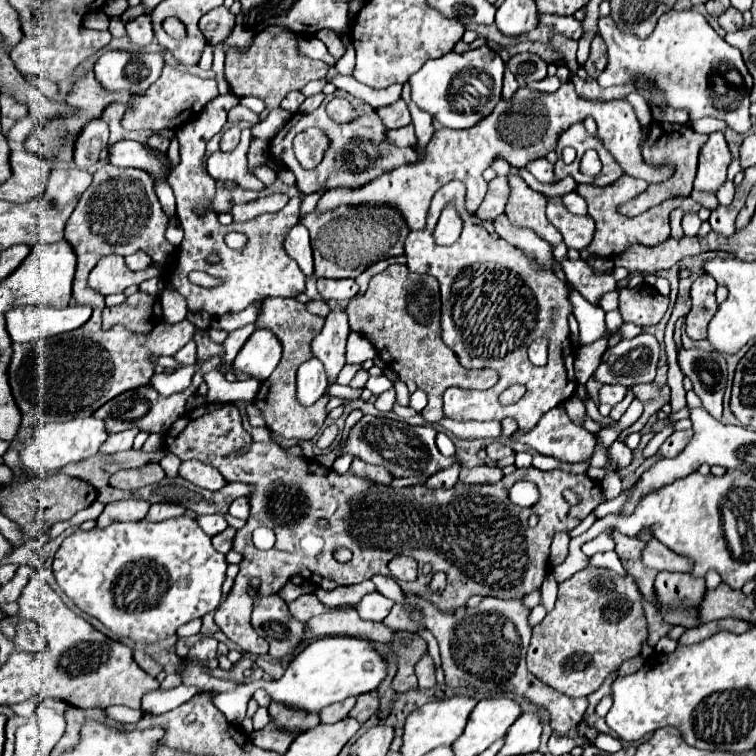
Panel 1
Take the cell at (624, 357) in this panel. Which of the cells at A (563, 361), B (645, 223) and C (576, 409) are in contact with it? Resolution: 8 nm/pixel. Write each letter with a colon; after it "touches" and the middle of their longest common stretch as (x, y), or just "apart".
A: apart
B: apart
C: apart

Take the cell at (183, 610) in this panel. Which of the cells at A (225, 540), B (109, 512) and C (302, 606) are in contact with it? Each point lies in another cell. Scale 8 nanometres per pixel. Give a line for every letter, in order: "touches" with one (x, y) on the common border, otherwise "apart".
A: touches (215, 549)
B: touches (119, 521)
C: apart

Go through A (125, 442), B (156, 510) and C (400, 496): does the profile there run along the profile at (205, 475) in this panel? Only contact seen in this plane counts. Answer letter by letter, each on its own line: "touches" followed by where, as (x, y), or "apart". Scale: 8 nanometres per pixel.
A: apart
B: apart
C: touches (208, 464)

